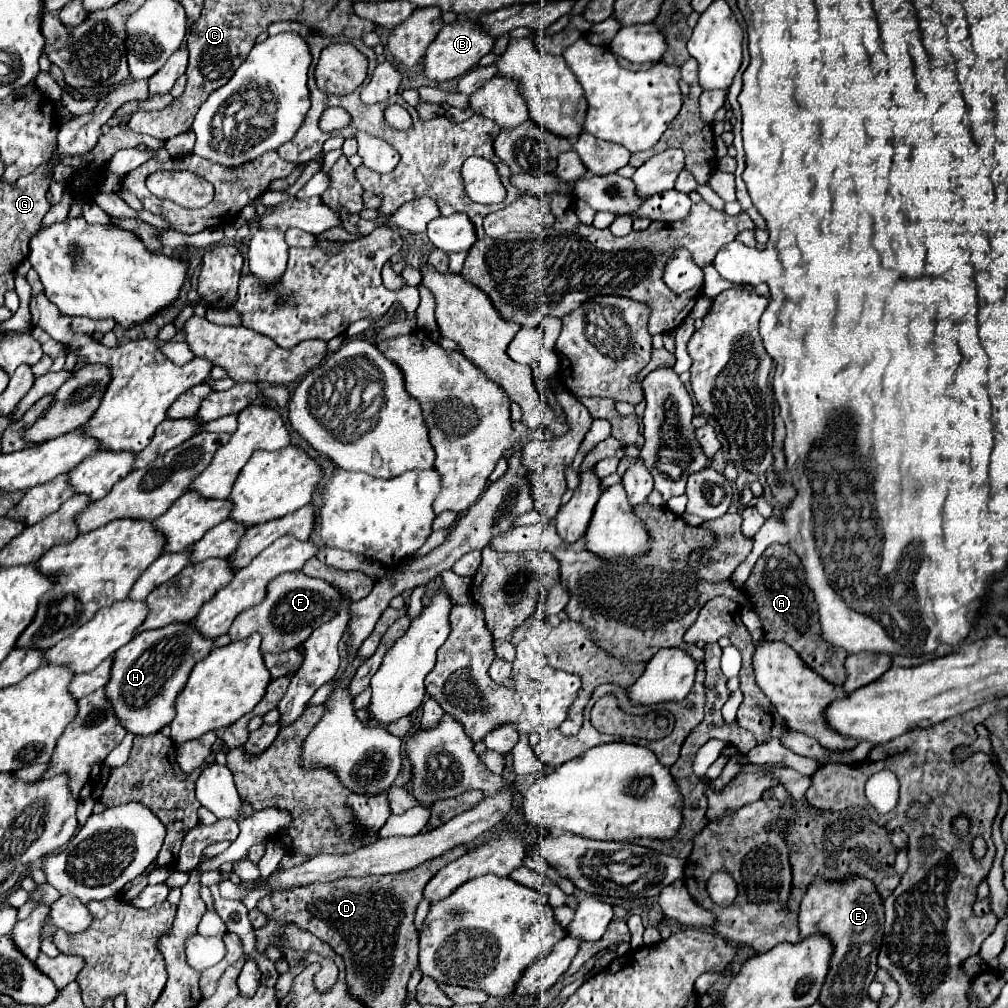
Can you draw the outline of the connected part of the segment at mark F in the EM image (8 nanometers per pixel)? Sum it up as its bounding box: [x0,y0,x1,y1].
[229,571,349,653]

